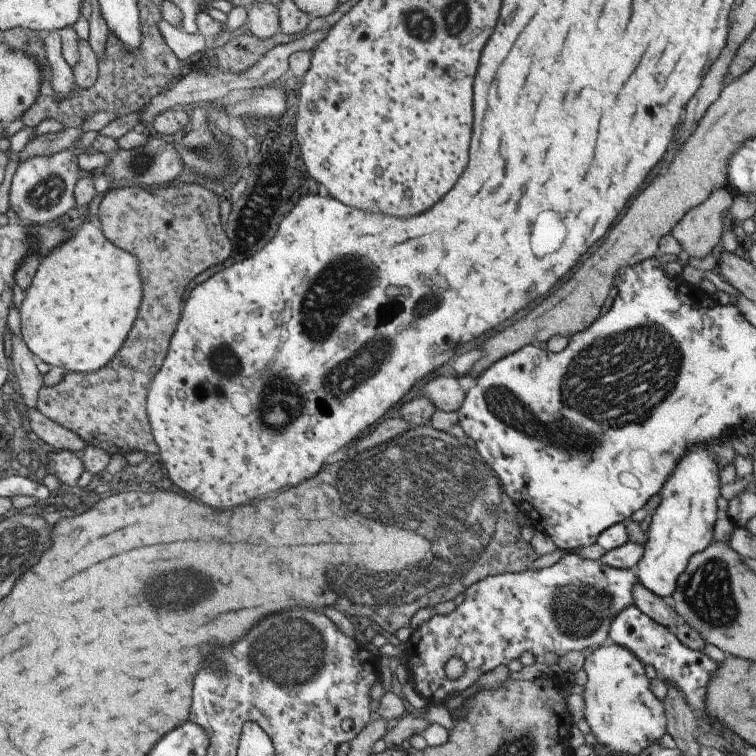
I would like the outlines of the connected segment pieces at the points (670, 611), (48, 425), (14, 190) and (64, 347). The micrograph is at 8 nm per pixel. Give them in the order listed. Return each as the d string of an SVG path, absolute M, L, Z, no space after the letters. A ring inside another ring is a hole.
M636 584L632 588L632 594L634 594L634 605L652 620L668 627L670 630L674 630L681 623L672 603L665 598L652 594L642 584Z
M27 408L26 414L28 414L28 418L30 419L30 429L34 431L40 440L43 440L46 444L50 444L52 448L78 452L78 450L84 450L87 446L80 436L68 430L68 428L52 422L38 409Z
M66 149L52 156L36 156L18 163L9 190L9 206L24 223L32 225L47 224L75 208L75 186L81 168L78 156Z
M84 221L72 231L68 240L39 260L38 270L20 306L22 338L32 354L52 367L63 368L66 372L96 372L112 362L122 348L142 300L143 282L136 270L136 258L116 248L98 226Z

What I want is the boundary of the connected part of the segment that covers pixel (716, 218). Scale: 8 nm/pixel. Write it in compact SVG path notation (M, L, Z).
M725 187L714 189L702 204L690 210L674 226L670 234L680 244L682 251L686 251L690 256L698 258L719 249L719 242L722 234L724 234L724 229L731 224L726 218L726 212L732 205L732 199L733 197Z

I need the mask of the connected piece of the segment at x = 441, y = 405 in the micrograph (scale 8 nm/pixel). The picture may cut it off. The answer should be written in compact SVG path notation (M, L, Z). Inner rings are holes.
M458 376L432 378L424 384L422 394L434 402L437 410L456 412L464 404L466 393L458 382Z

